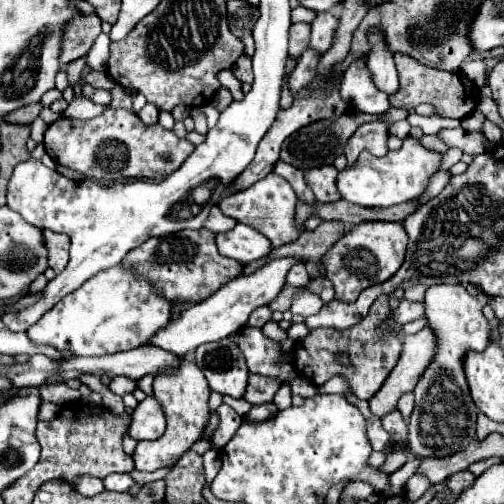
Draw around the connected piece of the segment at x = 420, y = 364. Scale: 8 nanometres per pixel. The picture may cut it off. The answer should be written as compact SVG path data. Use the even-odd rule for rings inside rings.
M430 325L404 339L404 349L398 365L388 375L384 387L370 399L370 409L374 415L382 417L396 409L396 401L404 391L412 391L426 369L434 361L434 351L438 351L436 335Z

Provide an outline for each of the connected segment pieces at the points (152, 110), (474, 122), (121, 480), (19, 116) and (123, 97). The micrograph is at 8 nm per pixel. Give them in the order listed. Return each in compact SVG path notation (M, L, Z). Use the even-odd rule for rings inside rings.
M146 103L144 109L142 109L138 115L140 115L140 119L142 119L146 125L152 125L152 123L158 121L158 107L154 107L152 103Z
M474 109L466 119L462 119L461 127L466 131L480 132L484 127L484 121L486 121L486 117L478 109Z
M112 473L104 479L104 487L108 491L128 491L136 481L130 473Z
M42 103L26 105L26 107L18 109L18 111L8 113L6 117L2 117L2 121L4 121L4 123L10 123L10 125L30 125L30 123L38 117L40 109L42 109Z
M114 87L112 89L112 101L110 101L112 107L124 107L124 109L132 109L132 99L130 95L122 89L122 87Z

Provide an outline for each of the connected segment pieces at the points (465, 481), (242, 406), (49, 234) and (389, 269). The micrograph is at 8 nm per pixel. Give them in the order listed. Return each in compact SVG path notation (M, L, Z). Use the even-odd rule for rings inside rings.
M466 469L466 471L458 471L454 475L450 475L450 479L446 479L446 487L452 489L452 493L460 493L466 487L470 487L470 483L474 483L474 475Z
M222 395L222 401L224 401L226 405L230 405L238 415L246 415L246 413L250 411L250 407L252 407L246 399L234 399L234 397L230 397L230 395Z
M50 229L42 231L44 243L48 249L48 265L60 273L68 263L68 251L70 251L70 237L64 233L54 233Z
M370 221L370 223L358 223L352 231L348 231L324 257L322 265L326 269L326 277L332 281L336 299L352 303L360 295L362 289L370 285L384 283L390 279L404 261L408 235L402 227L402 223L390 223L390 221Z

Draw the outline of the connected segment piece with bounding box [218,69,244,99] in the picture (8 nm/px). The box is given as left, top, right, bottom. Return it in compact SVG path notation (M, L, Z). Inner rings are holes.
M230 69L220 71L220 73L218 73L218 81L232 91L232 97L234 97L234 99L242 99L242 97L244 97L244 93L242 93L242 89L240 89L242 83L234 77L234 73L232 73Z

